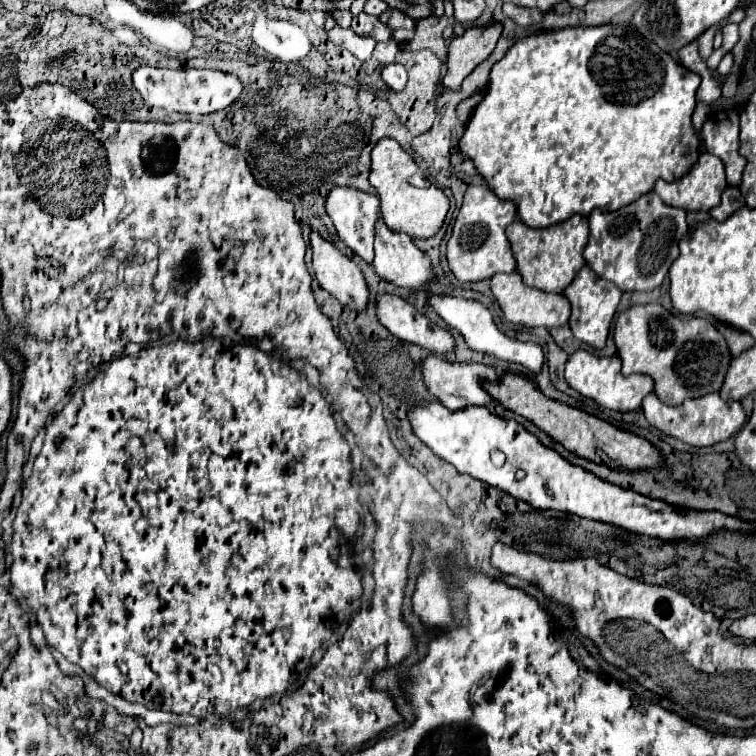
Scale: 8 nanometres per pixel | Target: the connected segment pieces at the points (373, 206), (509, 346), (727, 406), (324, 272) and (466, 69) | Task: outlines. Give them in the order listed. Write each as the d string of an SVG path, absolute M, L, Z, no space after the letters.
M333 187L327 197L327 213L333 219L339 239L347 249L353 251L365 263L373 263L373 233L377 231L377 221L381 221L381 205L377 195L367 195L357 189L347 187Z
M433 295L429 297L429 303L431 307L443 317L443 321L453 327L457 333L463 335L465 343L469 345L469 349L477 351L477 353L483 353L483 355L493 355L497 359L503 359L507 363L517 363L517 365L523 365L525 369L529 369L533 375L541 373L543 369L543 349L537 345L537 343L521 343L517 339L511 339L511 337L505 337L497 325L493 323L493 317L489 313L489 309L485 305L481 305L479 301L471 301L471 299L457 299L457 297L439 297L439 295Z
M649 393L643 399L643 413L653 427L657 427L659 431L663 431L683 443L689 443L693 447L707 447L707 445L727 441L745 423L745 411L743 411L741 403L725 401L725 399L721 399L719 393L709 393L699 399L683 401L679 407L669 407L669 405L661 403L655 393Z
M311 233L313 247L313 271L319 285L329 291L339 303L355 305L357 311L365 311L369 303L369 287L361 269L351 257L343 255L333 243Z
M499 23L473 27L467 29L461 37L453 37L453 41L449 43L449 53L445 63L447 73L443 77L443 87L449 91L457 91L463 79L471 73L471 69L491 55L499 37L501 37Z

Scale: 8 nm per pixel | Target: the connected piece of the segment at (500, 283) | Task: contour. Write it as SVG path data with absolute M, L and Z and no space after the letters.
M517 271L515 273L509 273L509 275L495 275L491 279L491 291L493 291L499 307L503 309L505 319L509 323L515 323L515 325L551 329L551 327L565 325L569 321L569 317L571 317L571 305L569 305L569 301L567 301L565 295L545 293L545 291L527 287Z

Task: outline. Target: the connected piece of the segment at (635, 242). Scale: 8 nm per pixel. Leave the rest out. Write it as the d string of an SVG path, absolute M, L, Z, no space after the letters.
M653 191L613 213L595 209L589 215L589 227L591 235L583 251L585 261L599 277L613 281L621 291L651 291L659 287L669 265L679 255L679 241L689 231L685 209L665 205Z

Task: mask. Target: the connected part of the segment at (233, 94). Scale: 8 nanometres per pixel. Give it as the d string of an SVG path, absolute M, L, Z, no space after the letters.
M143 65L133 73L133 85L149 107L165 109L169 113L209 115L213 111L227 109L243 93L243 83L237 75L223 71L197 71L197 69L159 69Z

